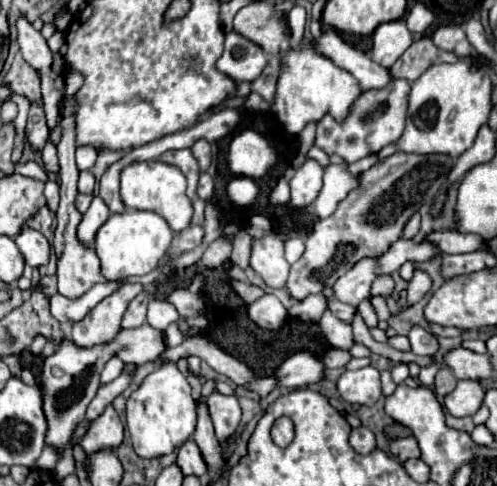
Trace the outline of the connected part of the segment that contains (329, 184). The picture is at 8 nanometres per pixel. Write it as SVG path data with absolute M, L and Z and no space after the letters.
M331 164L325 168L323 176L323 188L313 204L313 212L319 218L331 216L331 212L337 208L339 200L351 192L351 188L357 188L357 176L351 176L345 170L345 164Z

